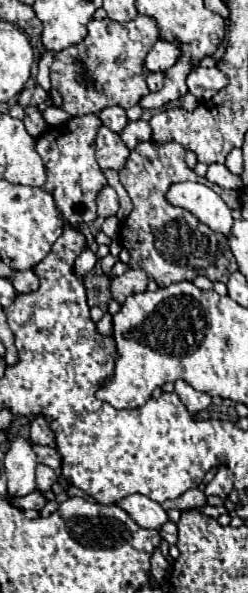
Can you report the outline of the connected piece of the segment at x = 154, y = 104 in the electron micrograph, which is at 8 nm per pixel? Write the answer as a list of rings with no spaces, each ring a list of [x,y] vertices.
[[[153,91],[153,93],[147,93],[145,97],[141,97],[139,101],[139,107],[143,109],[159,109],[159,105],[163,105],[167,101],[159,101],[159,91]]]

